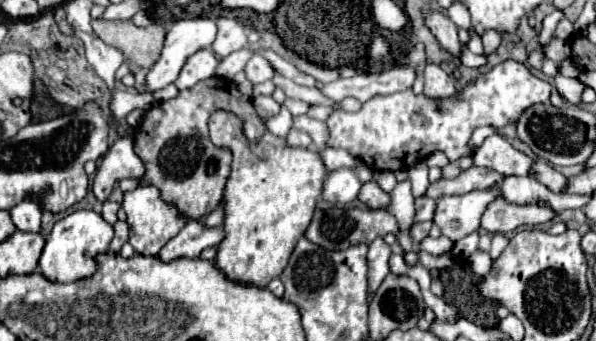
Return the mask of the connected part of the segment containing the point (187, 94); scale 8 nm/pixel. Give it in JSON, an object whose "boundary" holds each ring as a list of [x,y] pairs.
{"boundary":[[[210,77],[192,89],[180,91],[174,99],[154,103],[152,109],[146,111],[142,125],[134,131],[134,149],[146,167],[142,183],[156,185],[162,191],[164,201],[174,203],[192,219],[200,219],[218,207],[216,193],[224,191],[232,165],[232,153],[228,149],[206,143],[208,117],[218,109],[236,113],[244,121],[244,133],[252,141],[258,141],[264,133],[264,123],[256,113],[252,99],[240,93],[232,81],[228,89],[228,79],[220,77]]]}

